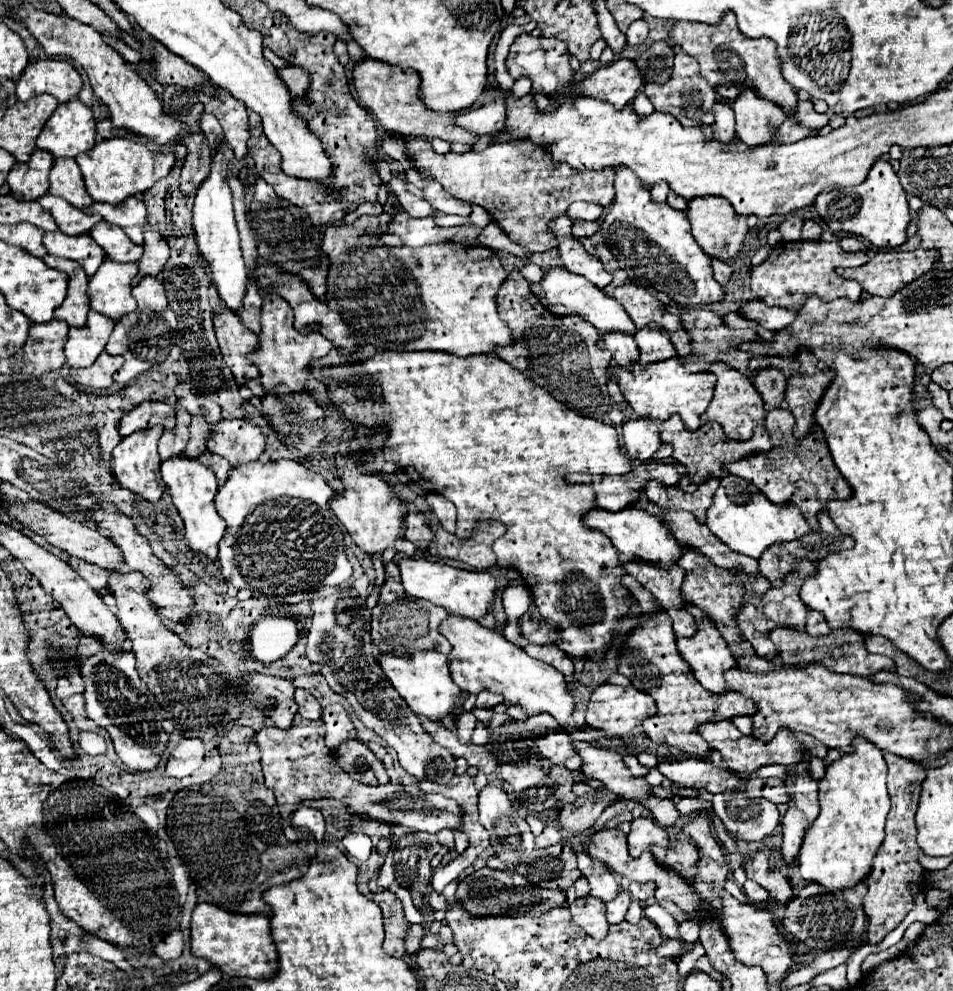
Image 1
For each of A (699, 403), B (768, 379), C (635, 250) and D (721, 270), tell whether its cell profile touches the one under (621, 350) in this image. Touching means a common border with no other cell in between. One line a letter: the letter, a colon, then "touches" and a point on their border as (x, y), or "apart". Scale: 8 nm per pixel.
A: touches (624, 367)
B: apart
C: apart
D: apart

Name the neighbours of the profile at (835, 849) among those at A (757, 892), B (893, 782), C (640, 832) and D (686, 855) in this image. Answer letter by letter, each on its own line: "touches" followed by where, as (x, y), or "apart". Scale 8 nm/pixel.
A: apart
B: touches (885, 822)
C: apart
D: apart

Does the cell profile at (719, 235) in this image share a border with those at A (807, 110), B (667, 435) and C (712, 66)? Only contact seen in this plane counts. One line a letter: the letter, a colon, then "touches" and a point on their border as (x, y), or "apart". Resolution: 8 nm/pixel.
A: apart
B: apart
C: apart

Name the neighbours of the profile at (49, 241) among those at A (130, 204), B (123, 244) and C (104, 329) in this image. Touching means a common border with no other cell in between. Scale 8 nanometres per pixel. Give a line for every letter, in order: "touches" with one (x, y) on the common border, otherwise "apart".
A: apart
B: touches (97, 244)
C: apart

